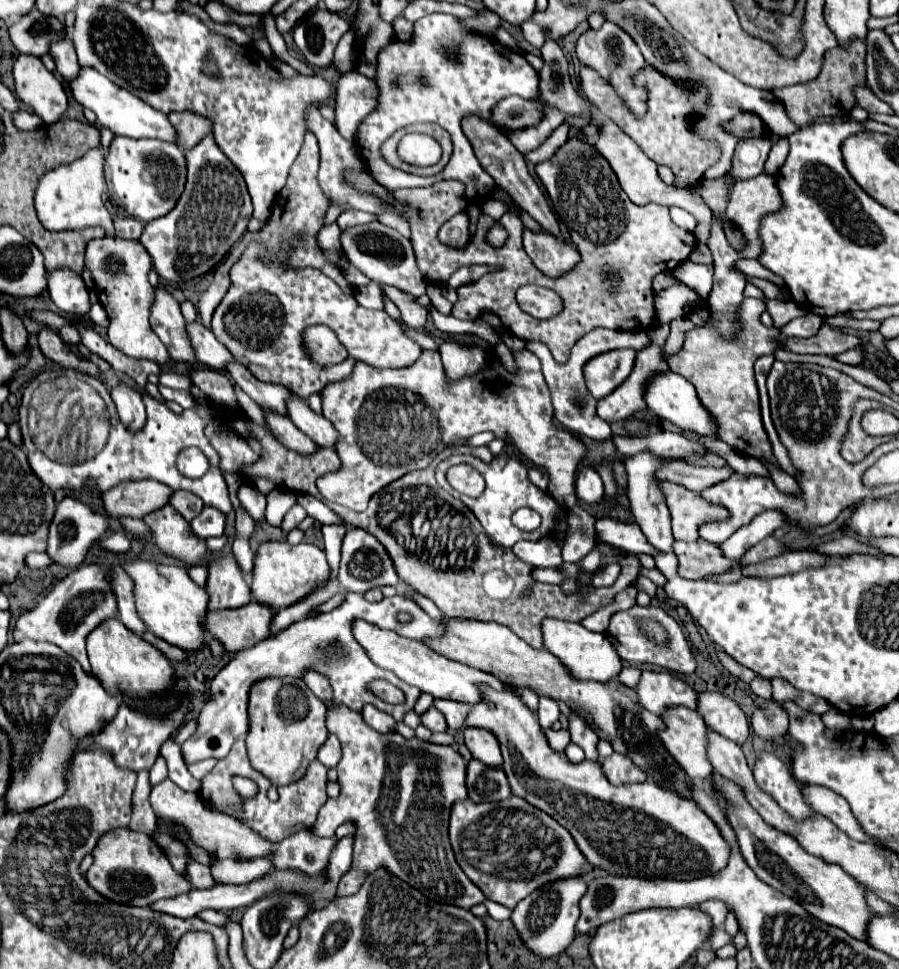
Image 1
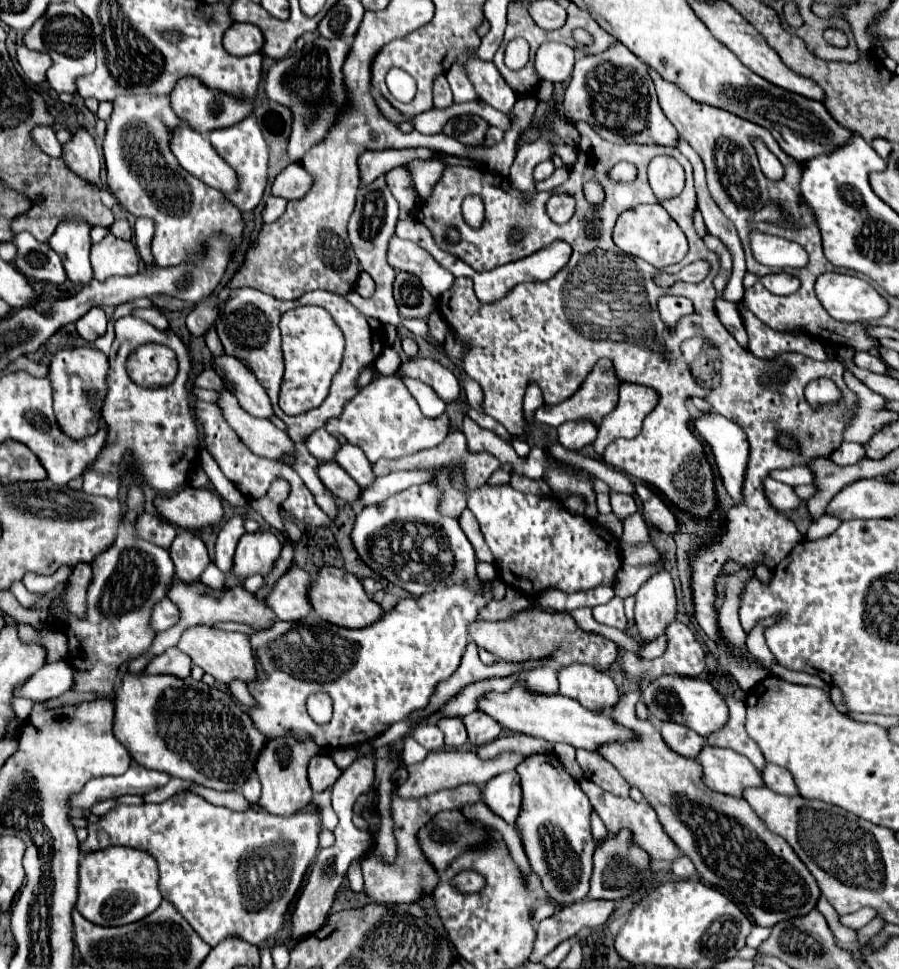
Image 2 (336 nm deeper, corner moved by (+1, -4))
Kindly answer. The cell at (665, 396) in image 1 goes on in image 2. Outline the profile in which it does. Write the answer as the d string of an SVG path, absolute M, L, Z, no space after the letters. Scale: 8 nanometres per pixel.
M715 411L705 413L699 419L695 419L693 427L695 427L699 439L703 439L711 447L715 461L717 461L717 467L719 467L719 473L723 477L725 489L729 491L729 495L733 497L735 503L741 503L743 501L743 479L745 479L745 471L747 471L747 461L749 461L747 435L733 421L725 419L723 415L719 415Z

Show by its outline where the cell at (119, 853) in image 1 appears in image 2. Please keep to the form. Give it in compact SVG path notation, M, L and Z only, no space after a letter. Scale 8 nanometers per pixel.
M109 847L81 857L77 911L101 927L119 927L141 921L157 909L161 893L157 889L159 871L149 853L133 847Z

